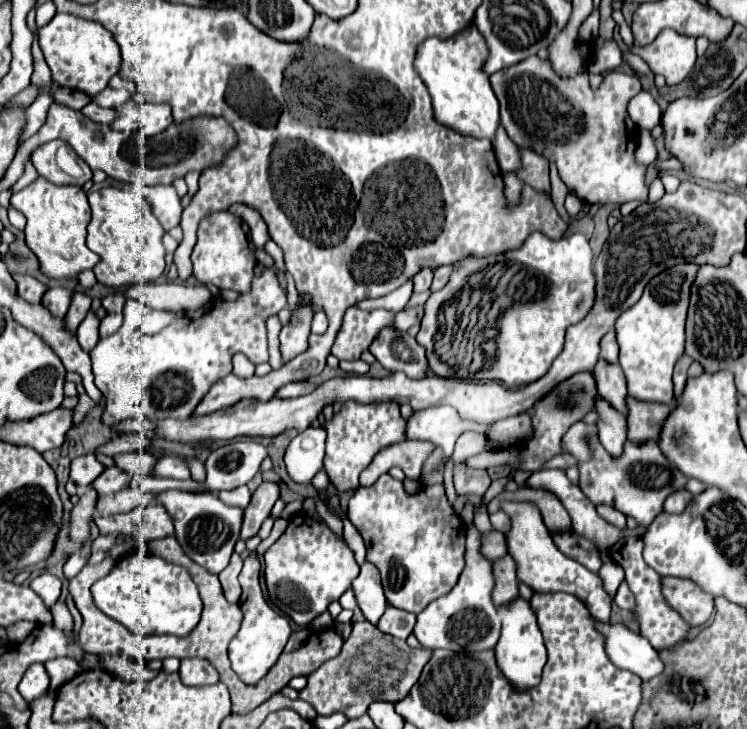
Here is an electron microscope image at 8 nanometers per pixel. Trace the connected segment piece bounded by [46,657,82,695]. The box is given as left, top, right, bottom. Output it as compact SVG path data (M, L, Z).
M62 657L48 661L46 671L50 677L50 693L54 695L64 683L68 683L68 679L80 673L82 668L74 659Z

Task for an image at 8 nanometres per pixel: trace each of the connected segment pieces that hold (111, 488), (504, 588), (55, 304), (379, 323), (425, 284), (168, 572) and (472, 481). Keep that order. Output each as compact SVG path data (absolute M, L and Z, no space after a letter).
M110 467L92 483L92 487L96 491L100 491L98 495L108 495L108 493L114 495L116 491L122 491L122 489L130 487L130 481L132 481L132 475L128 475L120 467Z
M506 555L506 559L494 559L492 561L492 575L496 579L496 585L492 591L492 601L496 605L510 603L512 599L518 597L516 565L514 565L510 555Z
M52 287L44 293L42 305L46 309L50 309L52 315L56 315L56 309L68 309L70 307L70 297L72 297L70 289L66 289L66 287Z
M350 307L344 314L331 354L346 361L360 359L360 355L372 345L376 335L392 323L392 319L394 313L386 309L362 311L358 307Z
M422 269L422 271L418 271L418 273L412 277L412 281L414 281L414 291L416 291L416 293L430 289L432 273L434 273L432 269Z
M148 551L120 559L110 575L92 585L92 595L102 613L142 635L188 635L202 613L202 601L190 573Z
M454 463L454 489L458 495L484 495L490 487L490 477L482 469L472 469L464 463Z

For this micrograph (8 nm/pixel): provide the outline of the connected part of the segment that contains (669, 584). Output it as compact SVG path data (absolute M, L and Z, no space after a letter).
M662 577L662 593L666 593L668 605L692 627L704 625L714 613L714 597L688 579Z

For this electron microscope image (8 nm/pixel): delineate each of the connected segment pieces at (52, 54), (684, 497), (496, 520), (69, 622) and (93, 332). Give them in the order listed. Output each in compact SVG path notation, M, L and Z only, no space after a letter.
M56 13L54 19L40 27L40 49L52 71L52 81L60 87L70 87L86 93L90 99L108 87L108 81L120 67L118 45L100 23L78 19L74 15Z
M686 489L674 491L672 495L668 495L668 499L664 501L664 511L666 513L680 513L684 511L684 507L692 501L692 495Z
M498 511L498 513L492 513L490 515L490 523L492 523L492 527L496 529L496 531L508 531L508 527L510 527L510 519L508 519L508 515L504 515L502 511Z
M57 601L51 608L53 624L56 628L62 629L67 633L73 634L73 618L65 602Z
M90 309L90 311L86 313L86 317L84 317L84 321L80 323L78 331L76 331L78 341L80 341L80 345L82 345L84 351L92 351L92 349L96 347L96 343L98 343L98 339L100 339L100 335L98 335L98 325L100 325L100 319L98 319L98 315Z

